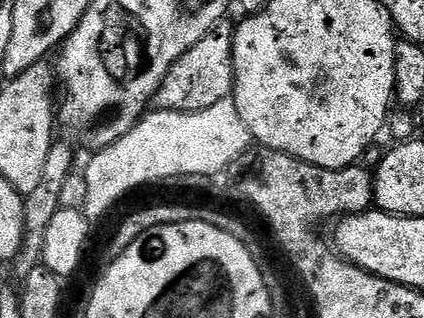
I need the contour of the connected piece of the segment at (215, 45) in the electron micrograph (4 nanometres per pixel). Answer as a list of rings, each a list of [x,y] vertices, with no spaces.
[[[223,20],[214,27],[214,32],[209,34],[200,44],[196,44],[168,72],[168,76],[160,84],[158,95],[154,98],[153,105],[159,110],[175,110],[185,114],[195,114],[204,108],[212,108],[212,104],[220,104],[220,100],[230,98],[234,93],[234,31],[233,25]]]

